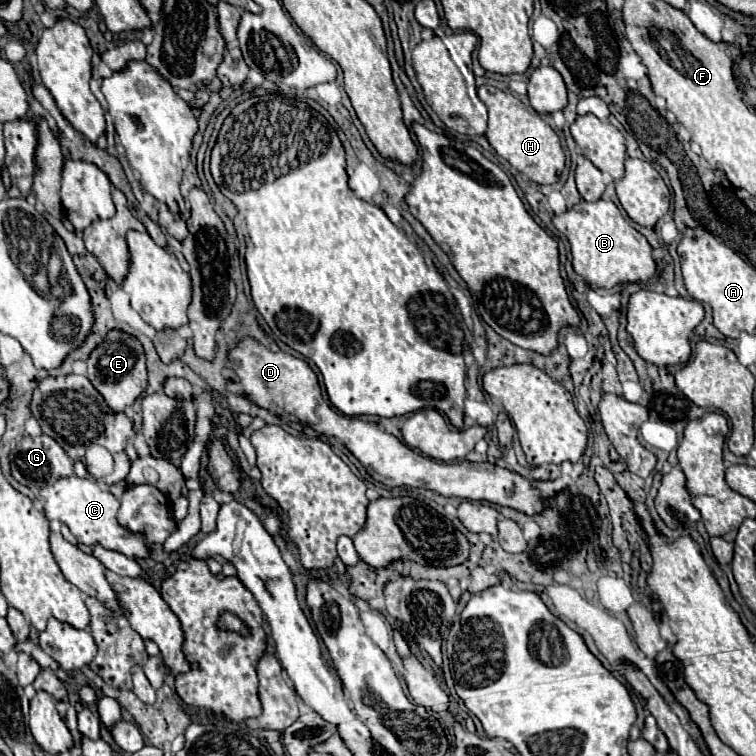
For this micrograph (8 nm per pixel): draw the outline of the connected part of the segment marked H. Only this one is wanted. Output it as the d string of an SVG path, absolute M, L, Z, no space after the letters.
M479 86L477 94L489 110L489 128L485 136L489 144L495 148L495 152L521 174L525 174L529 180L537 184L555 184L565 168L565 152L553 128L547 122L543 122L537 112L531 112L511 92L503 92L495 86Z

